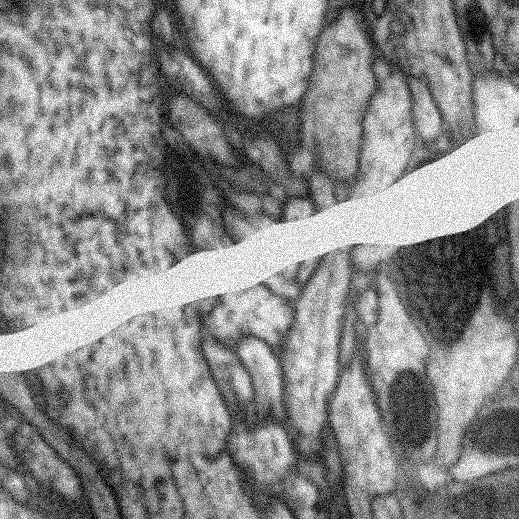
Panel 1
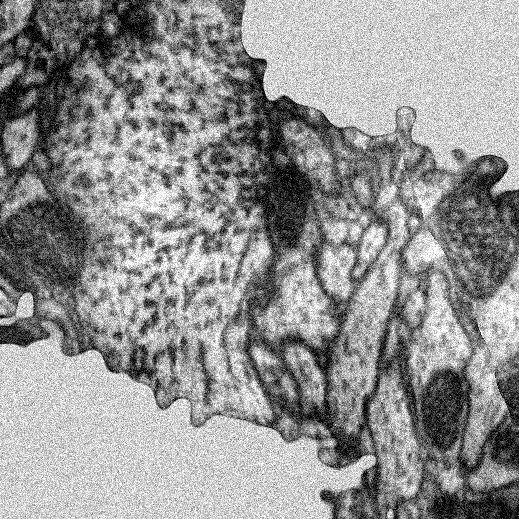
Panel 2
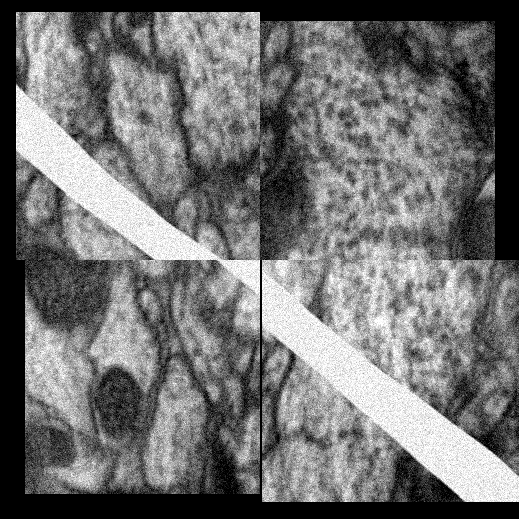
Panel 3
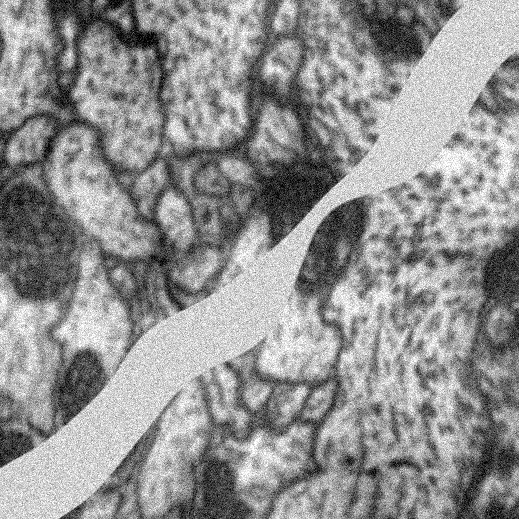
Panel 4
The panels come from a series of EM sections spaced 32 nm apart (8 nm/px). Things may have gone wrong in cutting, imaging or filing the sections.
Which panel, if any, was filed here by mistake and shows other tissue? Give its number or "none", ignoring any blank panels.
none

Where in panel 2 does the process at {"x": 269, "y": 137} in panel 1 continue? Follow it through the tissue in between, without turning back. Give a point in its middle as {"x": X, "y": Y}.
{"x": 361, "y": 183}

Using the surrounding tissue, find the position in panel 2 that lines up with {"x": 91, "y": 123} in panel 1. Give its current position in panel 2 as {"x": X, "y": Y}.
{"x": 183, "y": 151}

